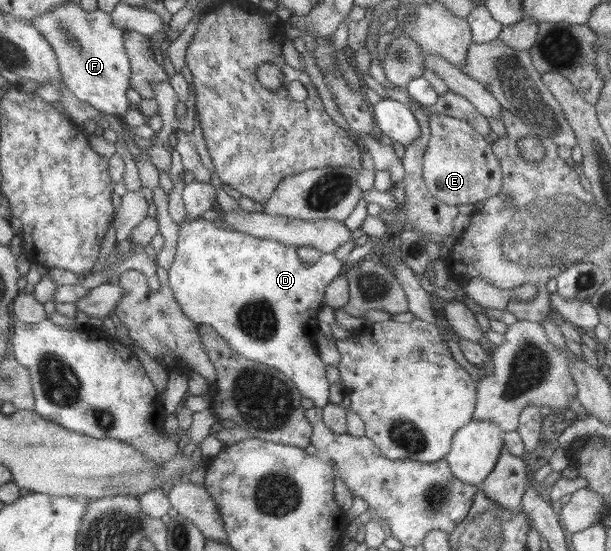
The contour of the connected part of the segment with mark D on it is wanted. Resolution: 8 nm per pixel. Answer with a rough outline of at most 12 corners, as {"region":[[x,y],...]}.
{"region":[[201,217],[168,285],[230,349],[330,402],[318,313],[343,262]]}

